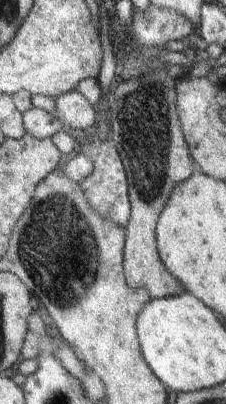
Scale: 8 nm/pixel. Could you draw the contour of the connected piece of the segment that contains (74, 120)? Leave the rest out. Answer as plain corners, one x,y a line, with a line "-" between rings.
77,90
54,98
56,117
72,129
88,129
96,125
99,113

